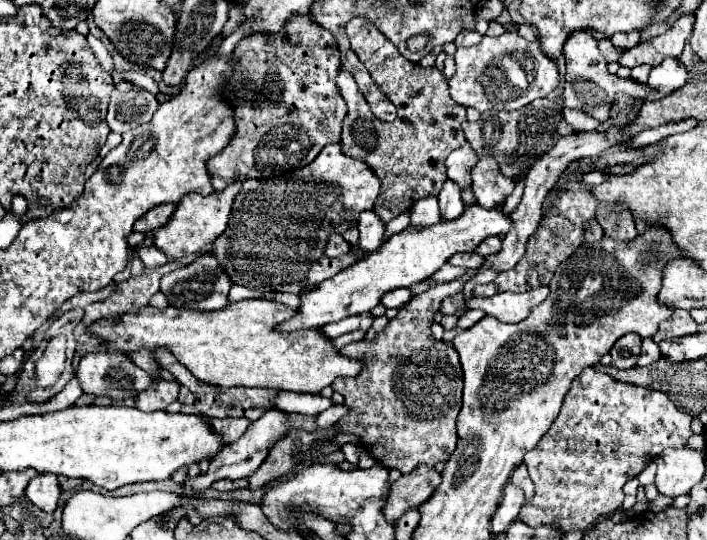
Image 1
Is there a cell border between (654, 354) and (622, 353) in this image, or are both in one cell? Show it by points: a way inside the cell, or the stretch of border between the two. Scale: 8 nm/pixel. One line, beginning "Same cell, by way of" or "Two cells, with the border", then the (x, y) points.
Two cells, with the border (637, 366), (639, 356), (641, 353), (643, 338)

